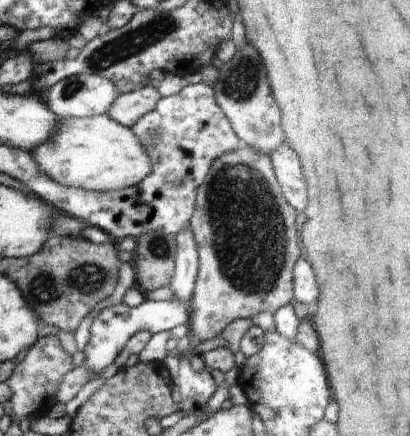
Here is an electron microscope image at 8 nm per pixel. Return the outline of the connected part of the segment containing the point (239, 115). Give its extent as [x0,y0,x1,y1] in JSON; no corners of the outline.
[213,44,284,156]

